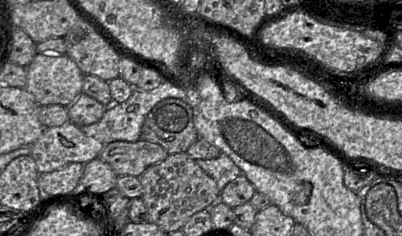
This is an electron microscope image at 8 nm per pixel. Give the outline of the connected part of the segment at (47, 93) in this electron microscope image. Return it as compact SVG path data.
M37 53L26 69L25 90L38 105L69 107L82 93L84 73L66 54Z

